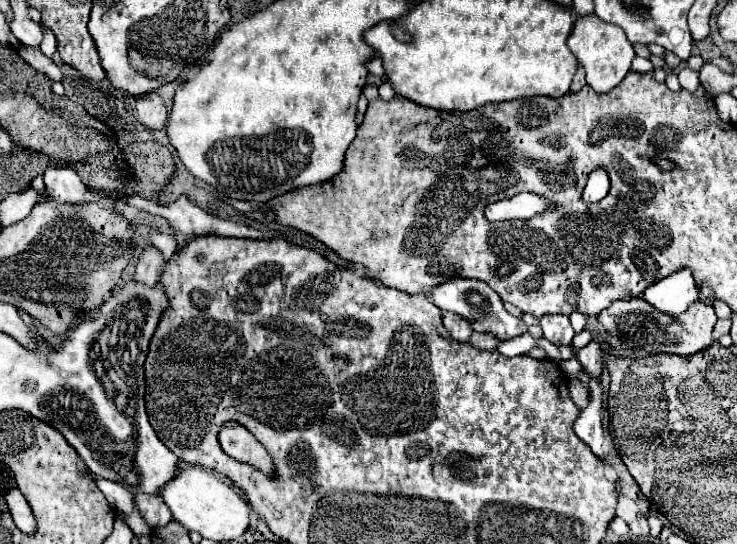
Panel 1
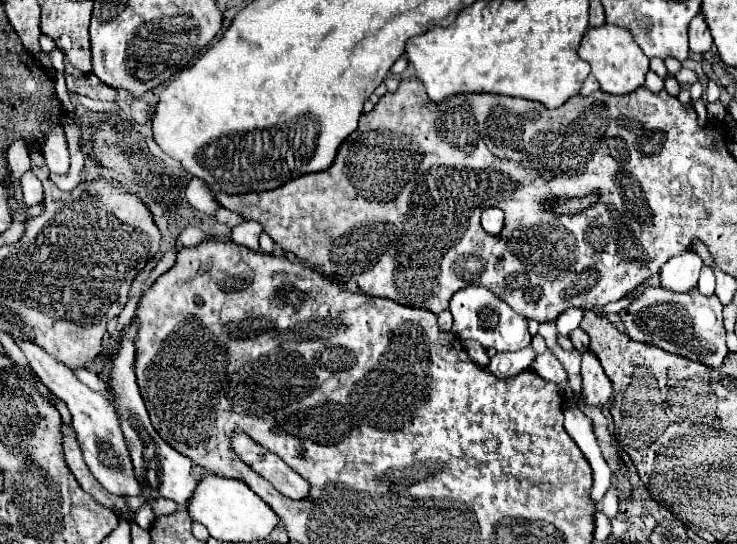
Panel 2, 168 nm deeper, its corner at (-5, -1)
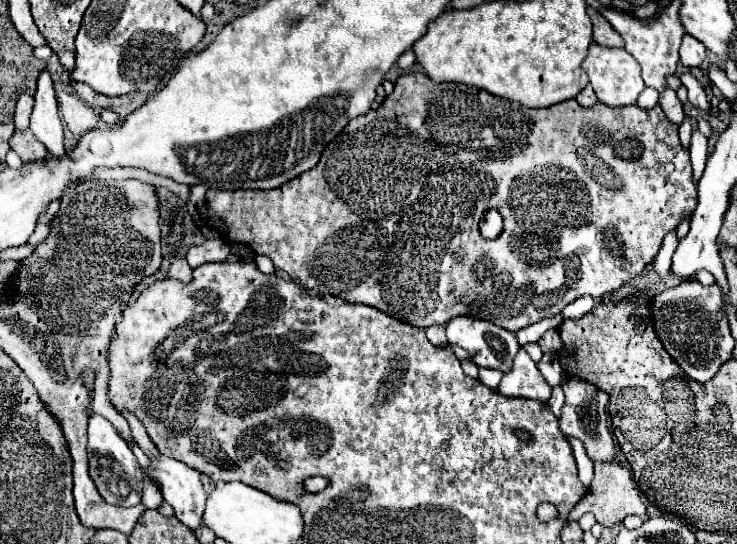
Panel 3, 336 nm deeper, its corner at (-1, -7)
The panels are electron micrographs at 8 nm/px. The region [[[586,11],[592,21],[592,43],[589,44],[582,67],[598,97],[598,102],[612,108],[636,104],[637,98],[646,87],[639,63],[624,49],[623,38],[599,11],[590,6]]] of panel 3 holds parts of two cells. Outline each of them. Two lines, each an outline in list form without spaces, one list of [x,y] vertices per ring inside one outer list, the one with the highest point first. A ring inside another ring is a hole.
[[[590,6],[586,11],[592,21],[592,41],[604,47],[624,48],[621,35],[613,29],[611,23],[608,23],[599,11]]]
[[[592,41],[582,67],[587,73],[589,84],[592,85],[595,95],[598,97],[598,102],[609,107],[634,105],[639,95],[645,90],[640,65],[624,48],[604,47]]]

